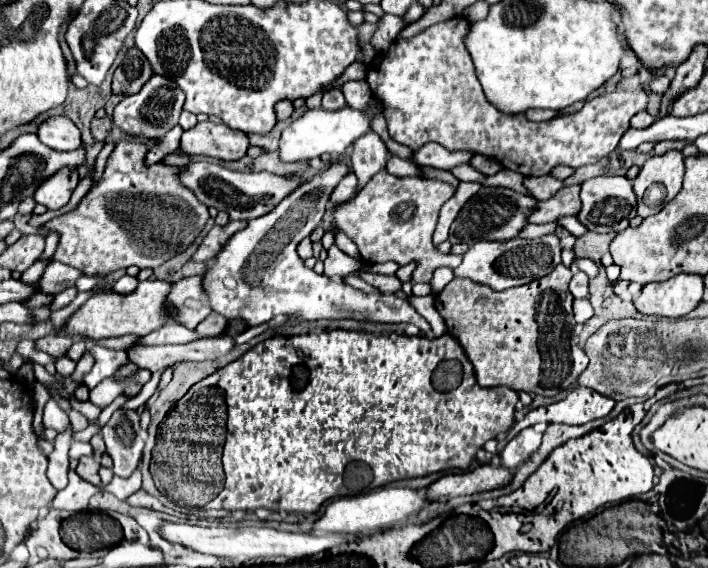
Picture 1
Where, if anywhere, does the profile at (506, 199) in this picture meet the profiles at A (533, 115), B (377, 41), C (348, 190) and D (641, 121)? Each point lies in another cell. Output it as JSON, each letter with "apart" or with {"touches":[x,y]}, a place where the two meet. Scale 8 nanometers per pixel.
{"A":"apart","B":"apart","C":"apart","D":"apart"}

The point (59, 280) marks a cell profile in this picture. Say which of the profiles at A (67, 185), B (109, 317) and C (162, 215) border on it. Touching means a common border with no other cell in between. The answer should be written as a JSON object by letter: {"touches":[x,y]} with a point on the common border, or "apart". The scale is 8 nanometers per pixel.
{"A":"apart","B":"apart","C":{"touches":[69,265]}}

